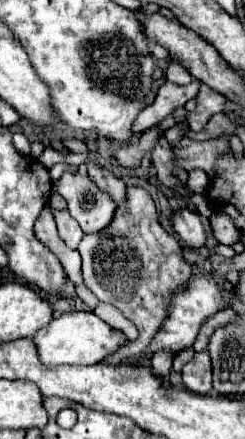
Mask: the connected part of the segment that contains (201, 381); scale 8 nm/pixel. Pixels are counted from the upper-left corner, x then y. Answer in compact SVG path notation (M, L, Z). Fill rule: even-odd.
M208 351L194 355L194 359L182 369L182 381L190 393L208 395L212 391L212 365Z

